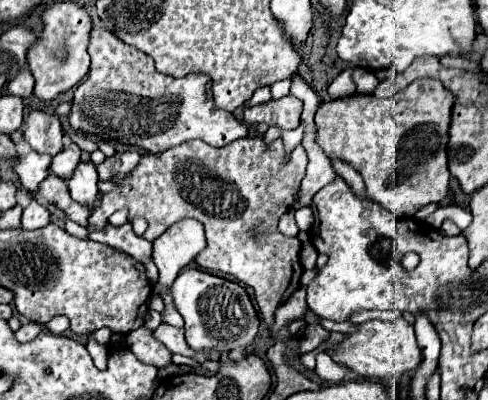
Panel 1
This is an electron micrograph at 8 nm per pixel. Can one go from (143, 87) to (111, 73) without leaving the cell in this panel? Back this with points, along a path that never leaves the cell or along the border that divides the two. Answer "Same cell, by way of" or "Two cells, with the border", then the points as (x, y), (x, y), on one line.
Same cell, by way of (125, 85)

